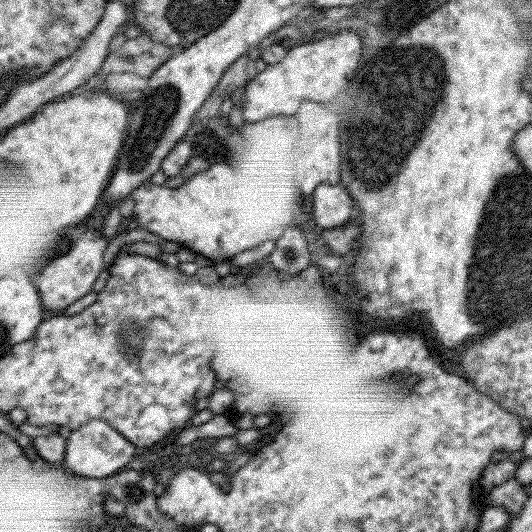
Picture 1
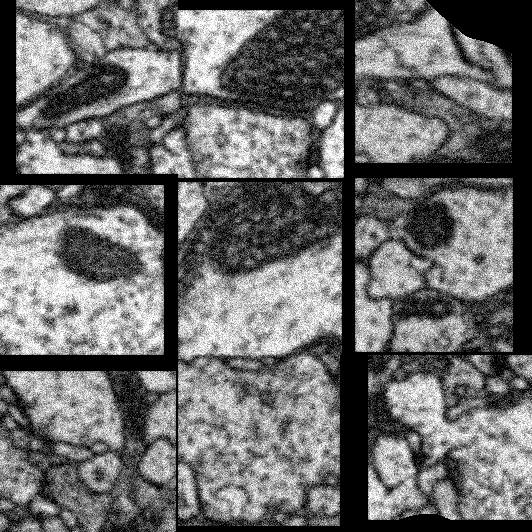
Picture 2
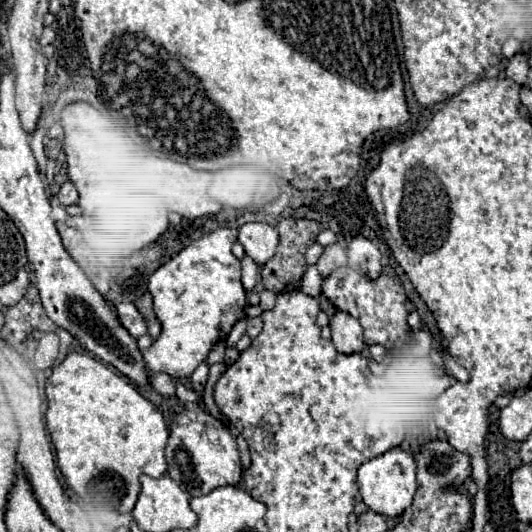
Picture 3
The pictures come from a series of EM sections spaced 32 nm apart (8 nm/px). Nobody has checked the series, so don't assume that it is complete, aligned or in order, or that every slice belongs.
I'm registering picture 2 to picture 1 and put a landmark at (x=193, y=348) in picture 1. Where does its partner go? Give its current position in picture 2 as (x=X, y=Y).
(x=306, y=467)

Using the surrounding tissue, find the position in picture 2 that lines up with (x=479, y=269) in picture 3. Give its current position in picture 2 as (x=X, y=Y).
(x=15, y=287)

